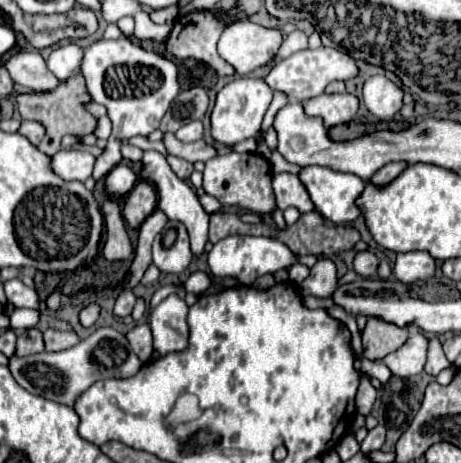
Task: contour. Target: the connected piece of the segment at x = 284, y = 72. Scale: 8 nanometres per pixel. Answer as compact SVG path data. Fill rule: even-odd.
M320 46L316 50L300 50L290 58L280 60L264 80L272 90L280 90L288 94L290 102L302 102L322 94L324 88L334 80L350 80L356 76L358 76L358 66L356 66L356 60L352 60L352 56L336 48Z

